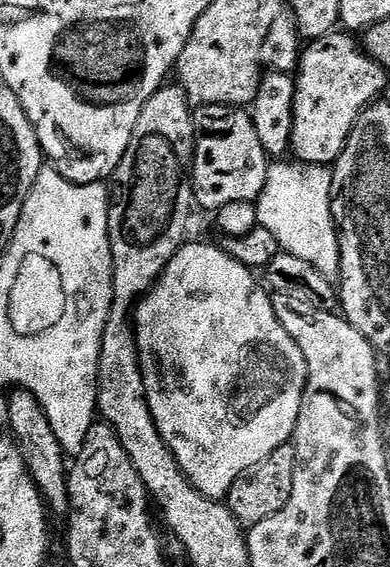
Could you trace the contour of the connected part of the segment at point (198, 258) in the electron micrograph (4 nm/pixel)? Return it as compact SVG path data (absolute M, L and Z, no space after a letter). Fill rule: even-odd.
M183 243L161 278L138 301L132 327L148 410L152 410L152 422L156 422L160 438L172 450L194 489L222 502L244 470L264 462L272 450L293 437L306 389L306 363L300 346L276 318L271 293L260 280L258 285L257 275L221 247L190 243Z

